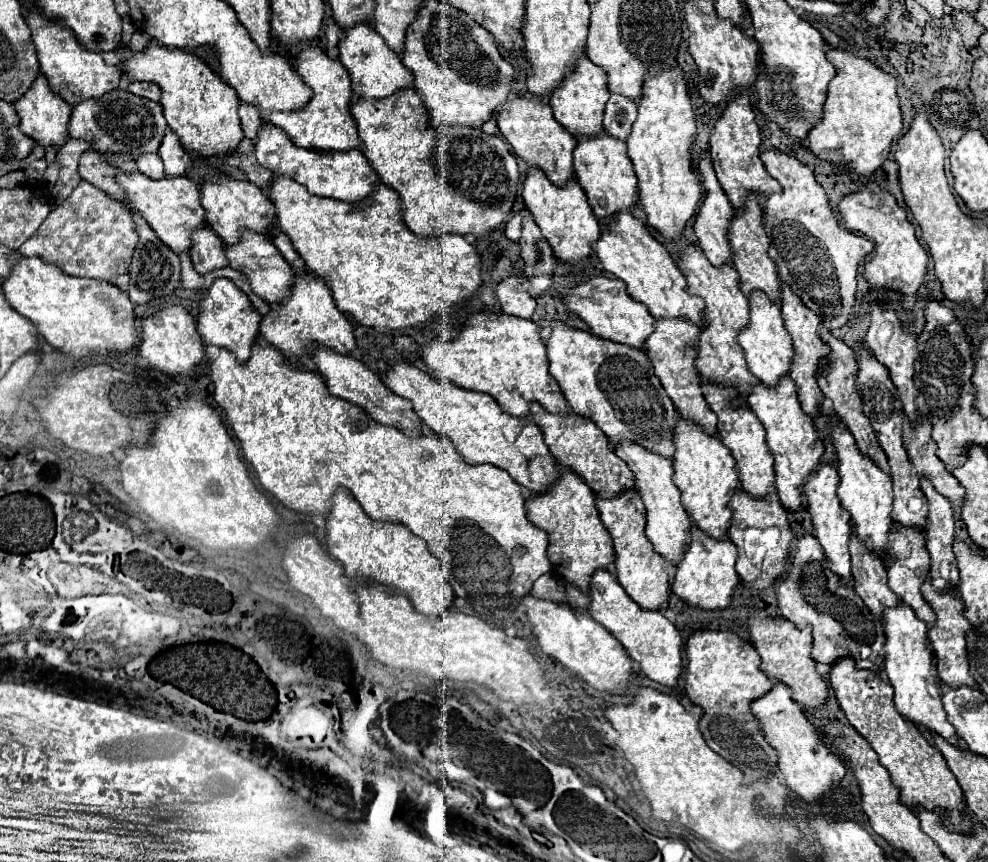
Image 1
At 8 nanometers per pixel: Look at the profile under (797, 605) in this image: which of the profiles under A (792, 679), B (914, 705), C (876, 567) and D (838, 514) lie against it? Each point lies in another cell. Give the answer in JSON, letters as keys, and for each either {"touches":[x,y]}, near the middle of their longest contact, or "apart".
{"A":{"touches":[803,629]},"B":{"touches":[883,646]},"C":{"touches":[864,604]},"D":{"touches":[827,563]}}

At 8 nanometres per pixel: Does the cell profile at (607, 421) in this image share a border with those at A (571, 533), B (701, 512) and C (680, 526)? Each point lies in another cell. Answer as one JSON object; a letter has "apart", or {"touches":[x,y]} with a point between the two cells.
{"A":"apart","B":{"touches":[673,437]},"C":{"touches":[644,449]}}

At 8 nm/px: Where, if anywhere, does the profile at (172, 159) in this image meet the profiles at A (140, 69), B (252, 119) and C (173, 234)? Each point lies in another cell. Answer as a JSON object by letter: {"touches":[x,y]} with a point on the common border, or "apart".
{"A":{"touches":[179,142]},"B":"apart","C":{"touches":[175,177]}}

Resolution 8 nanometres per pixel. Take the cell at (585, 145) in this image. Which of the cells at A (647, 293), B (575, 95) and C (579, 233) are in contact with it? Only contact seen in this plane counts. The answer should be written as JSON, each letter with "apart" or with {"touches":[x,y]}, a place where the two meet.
{"A":{"touches":[617,214]},"B":{"touches":[590,136]},"C":{"touches":[587,202]}}

